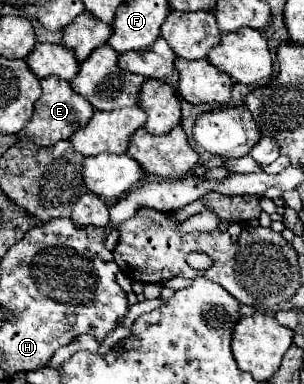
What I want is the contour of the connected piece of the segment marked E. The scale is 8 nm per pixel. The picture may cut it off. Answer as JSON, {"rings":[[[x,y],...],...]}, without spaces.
{"rings":[[[54,76],[42,78],[40,86],[42,86],[42,94],[34,104],[34,114],[28,120],[28,124],[24,126],[22,134],[38,146],[52,146],[58,140],[68,140],[74,130],[80,130],[82,126],[86,126],[86,122],[92,118],[94,110],[92,110],[90,102],[86,98],[78,96],[70,88],[70,82],[66,82],[66,80],[60,80]]]}

